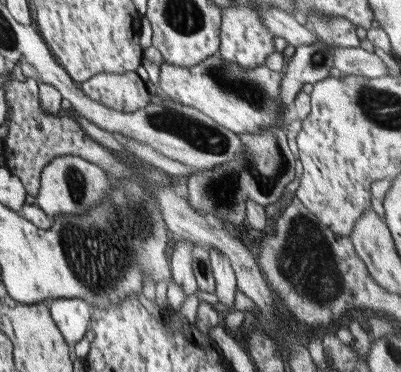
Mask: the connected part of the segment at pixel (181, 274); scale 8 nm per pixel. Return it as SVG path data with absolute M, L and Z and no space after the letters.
M177 238L175 251L171 256L170 272L172 280L185 294L191 295L197 292L198 286L191 270L191 253L193 253L193 243L187 239Z

